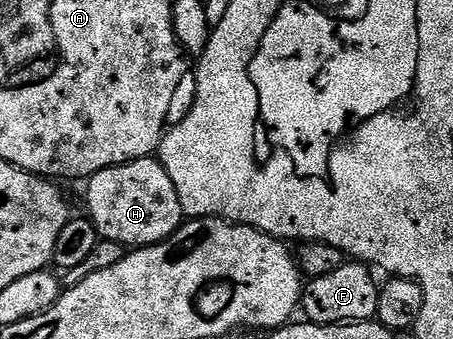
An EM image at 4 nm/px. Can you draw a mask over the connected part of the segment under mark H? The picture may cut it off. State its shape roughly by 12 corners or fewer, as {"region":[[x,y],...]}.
{"region":[[154,157],[85,184],[99,240],[165,243],[184,222]]}

